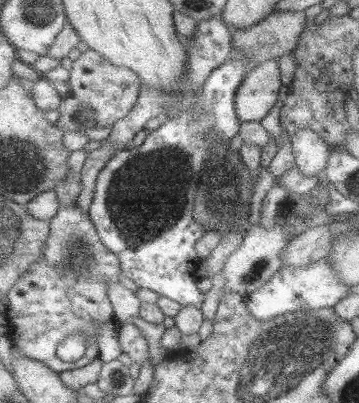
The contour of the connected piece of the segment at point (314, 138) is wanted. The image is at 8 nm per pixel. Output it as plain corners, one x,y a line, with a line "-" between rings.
300,128
290,139
295,166
303,176
323,172
331,146
308,128

